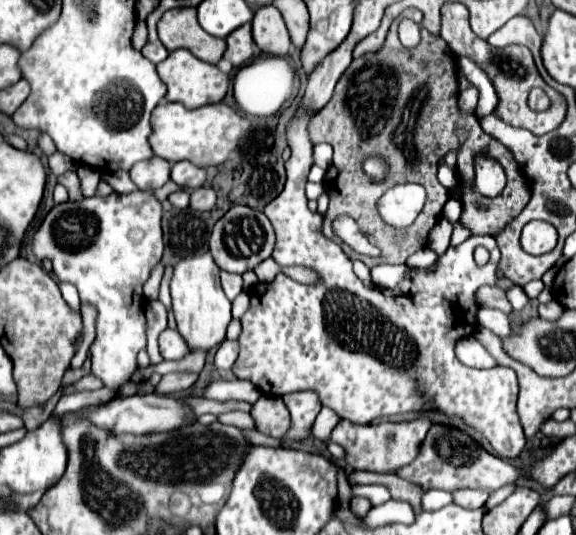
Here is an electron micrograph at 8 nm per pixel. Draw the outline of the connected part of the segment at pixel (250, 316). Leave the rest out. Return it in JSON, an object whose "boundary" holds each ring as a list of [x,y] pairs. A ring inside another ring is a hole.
{"boundary":[[[299,111],[295,113],[295,117],[287,123],[287,145],[291,147],[291,157],[289,161],[285,163],[285,169],[287,169],[287,183],[285,183],[285,189],[281,191],[279,197],[275,197],[275,201],[271,201],[267,207],[265,207],[265,215],[269,217],[269,221],[273,223],[273,229],[275,229],[275,235],[277,235],[277,241],[275,241],[275,249],[273,249],[273,259],[281,265],[281,267],[287,267],[287,265],[305,265],[305,267],[311,267],[315,269],[319,275],[321,275],[321,283],[315,283],[315,285],[301,285],[293,279],[289,279],[285,273],[277,273],[277,277],[271,281],[271,283],[259,283],[255,289],[253,289],[253,295],[250,298],[249,309],[247,313],[241,317],[241,325],[243,325],[243,331],[239,335],[239,343],[241,343],[241,351],[239,351],[239,357],[233,365],[233,375],[237,379],[247,379],[251,383],[255,383],[257,389],[261,389],[263,395],[275,395],[275,397],[281,397],[285,393],[293,393],[293,391],[305,391],[305,389],[313,389],[319,393],[319,399],[325,407],[333,409],[341,419],[347,419],[347,421],[353,421],[353,423],[359,423],[359,425],[367,425],[371,423],[375,417],[385,417],[385,415],[397,415],[397,413],[407,413],[407,411],[429,411],[429,409],[441,409],[445,411],[447,415],[457,415],[461,417],[465,423],[477,427],[487,439],[489,443],[493,445],[493,449],[497,451],[497,455],[501,457],[507,457],[507,459],[513,459],[517,457],[527,439],[525,439],[525,433],[523,433],[523,427],[519,423],[519,415],[517,415],[517,375],[513,369],[497,366],[491,369],[473,369],[473,367],[467,367],[455,357],[455,343],[461,339],[461,337],[467,337],[475,331],[475,325],[477,325],[477,303],[475,303],[475,291],[481,287],[481,285],[495,285],[495,279],[497,279],[497,261],[499,261],[499,249],[497,249],[497,243],[491,235],[483,235],[483,237],[469,237],[467,241],[463,241],[461,245],[457,247],[449,247],[447,253],[439,259],[439,263],[433,267],[433,269],[409,269],[405,279],[395,287],[395,289],[385,289],[385,287],[367,287],[359,281],[359,277],[353,273],[353,265],[349,261],[349,257],[343,253],[343,249],[335,243],[335,241],[329,241],[327,237],[323,237],[321,233],[321,221],[323,217],[319,213],[311,213],[309,207],[307,207],[307,197],[305,197],[305,183],[307,183],[307,173],[313,165],[313,143],[309,139],[309,133],[307,133],[307,123],[309,119],[315,115],[317,111]],[[477,245],[483,245],[487,251],[489,251],[489,263],[487,265],[477,265],[475,259],[473,259],[473,251]],[[459,301],[467,301],[467,311],[459,305]]]}

